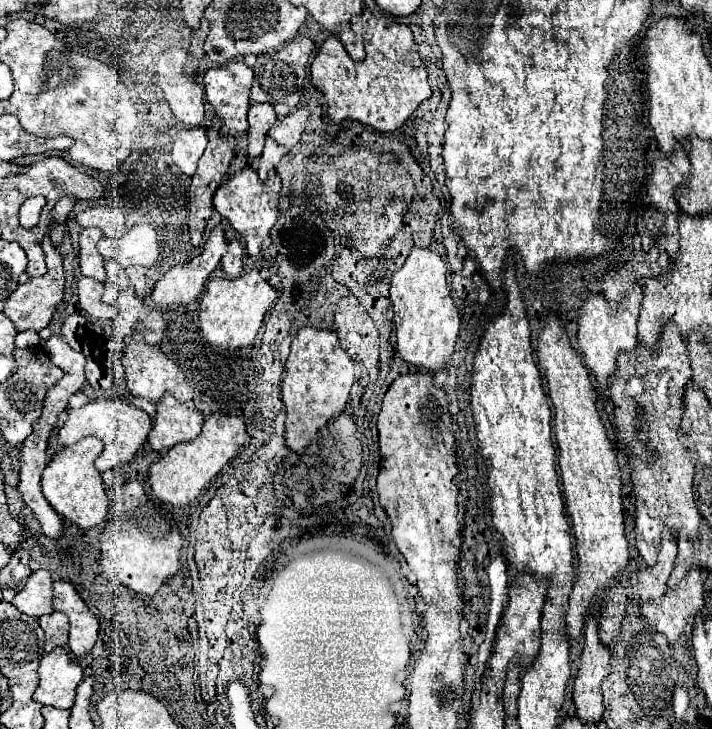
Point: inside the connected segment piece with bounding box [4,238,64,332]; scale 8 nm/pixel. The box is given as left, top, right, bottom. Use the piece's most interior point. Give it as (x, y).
(32, 305)

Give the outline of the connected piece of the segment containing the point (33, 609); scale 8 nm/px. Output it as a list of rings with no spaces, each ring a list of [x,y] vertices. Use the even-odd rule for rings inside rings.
[[[36,570],[30,574],[26,586],[22,592],[18,592],[12,600],[12,604],[32,616],[40,618],[44,614],[52,614],[52,572],[48,570]]]

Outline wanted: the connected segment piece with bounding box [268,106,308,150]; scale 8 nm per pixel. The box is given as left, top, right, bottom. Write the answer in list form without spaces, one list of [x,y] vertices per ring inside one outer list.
[[[298,106],[296,110],[292,110],[292,114],[280,118],[276,122],[276,126],[270,128],[268,136],[290,150],[290,148],[294,148],[298,144],[302,132],[304,132],[306,120],[308,120],[308,108],[306,106]]]

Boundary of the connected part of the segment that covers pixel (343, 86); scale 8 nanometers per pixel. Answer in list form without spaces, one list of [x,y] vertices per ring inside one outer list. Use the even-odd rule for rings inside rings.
[[[388,14],[368,18],[354,16],[352,30],[364,38],[366,58],[362,62],[354,62],[346,54],[342,42],[336,36],[330,36],[320,46],[320,52],[310,66],[312,84],[324,94],[332,122],[340,124],[344,120],[354,120],[374,128],[376,132],[394,132],[432,94],[412,30]]]

